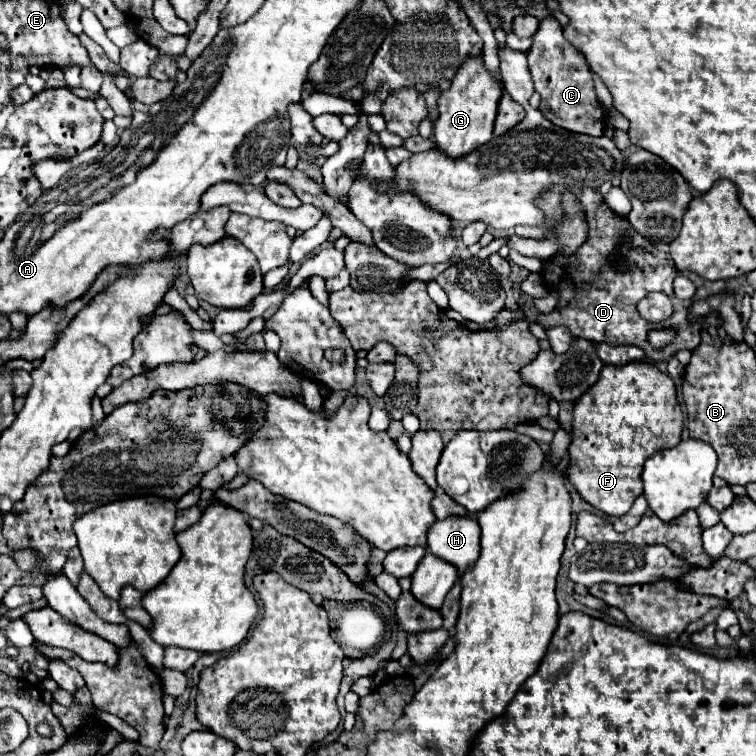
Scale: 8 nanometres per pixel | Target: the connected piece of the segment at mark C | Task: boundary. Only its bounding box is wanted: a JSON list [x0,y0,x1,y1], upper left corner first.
[527,16,605,136]

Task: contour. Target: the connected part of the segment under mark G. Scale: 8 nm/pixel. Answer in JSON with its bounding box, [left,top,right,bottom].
[433,58,503,160]

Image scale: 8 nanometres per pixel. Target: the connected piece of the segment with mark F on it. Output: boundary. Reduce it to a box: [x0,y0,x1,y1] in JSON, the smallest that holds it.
[567,360,683,516]

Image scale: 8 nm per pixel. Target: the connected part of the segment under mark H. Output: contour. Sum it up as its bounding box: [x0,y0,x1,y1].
[427,516,481,574]

